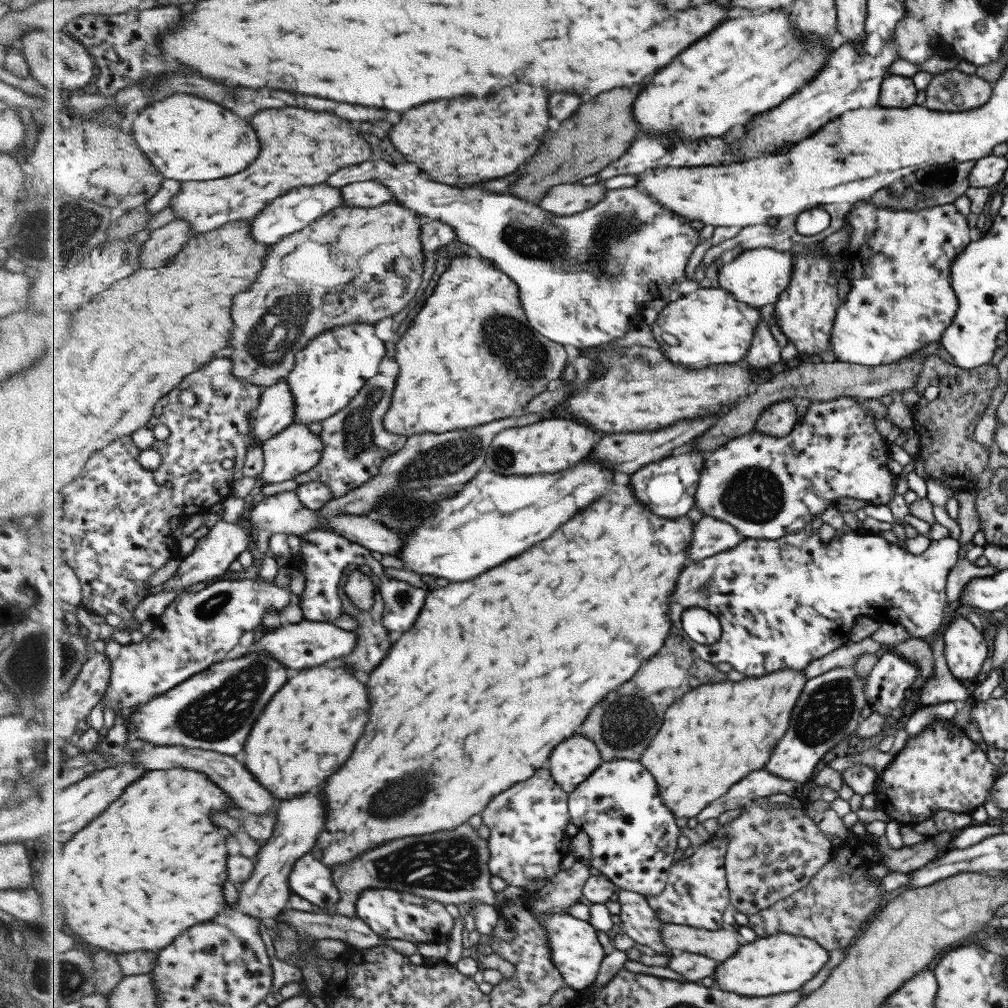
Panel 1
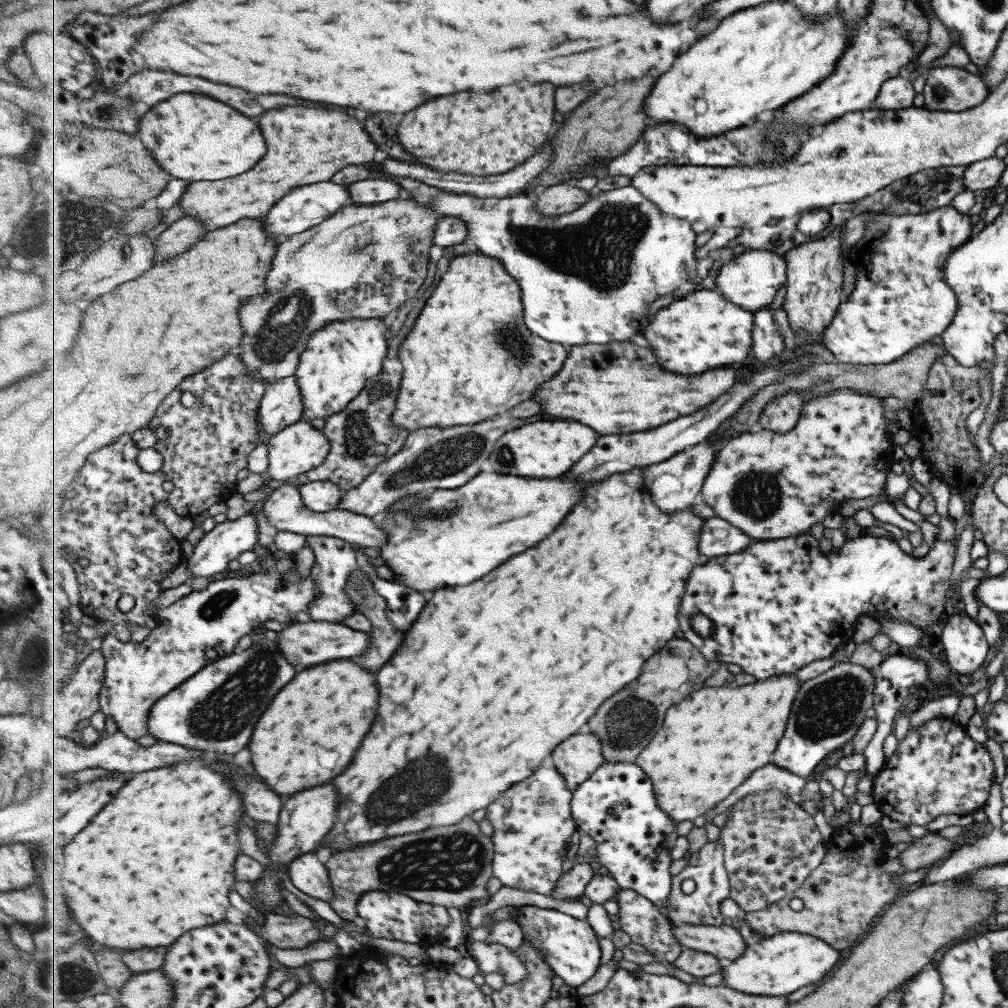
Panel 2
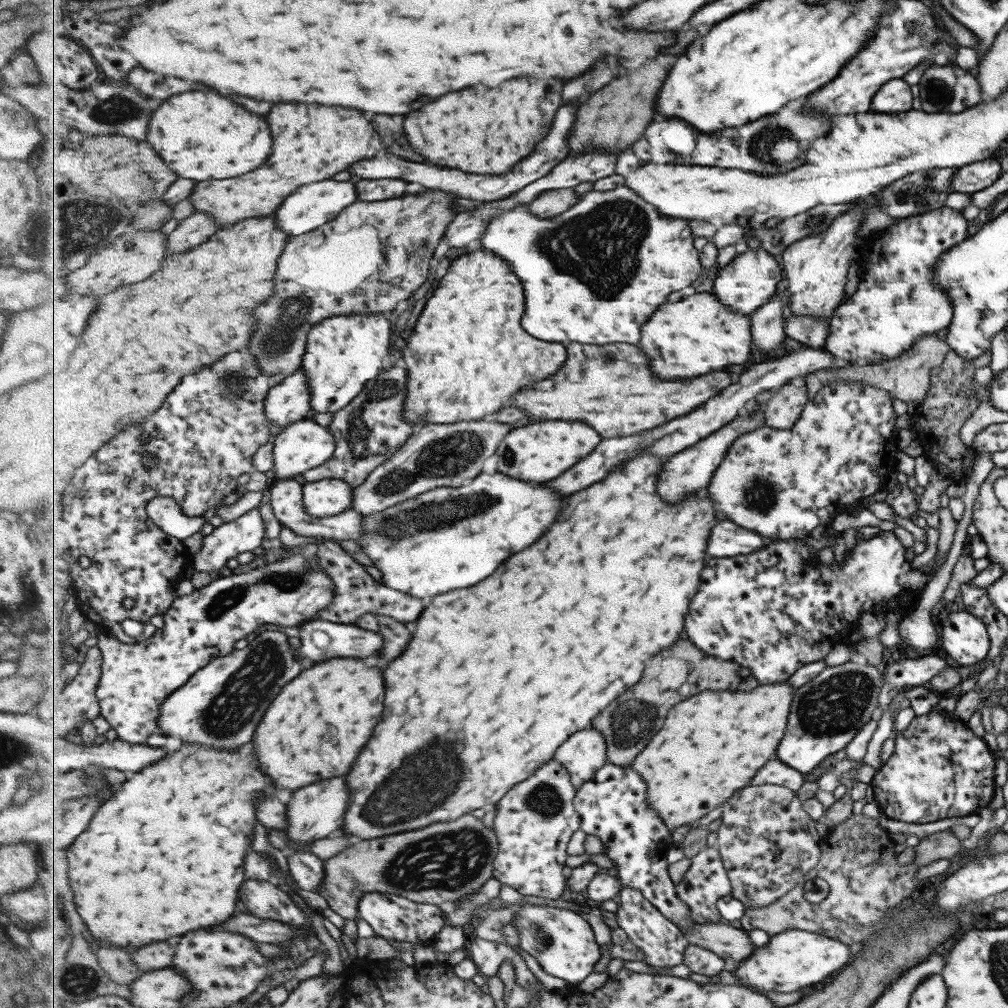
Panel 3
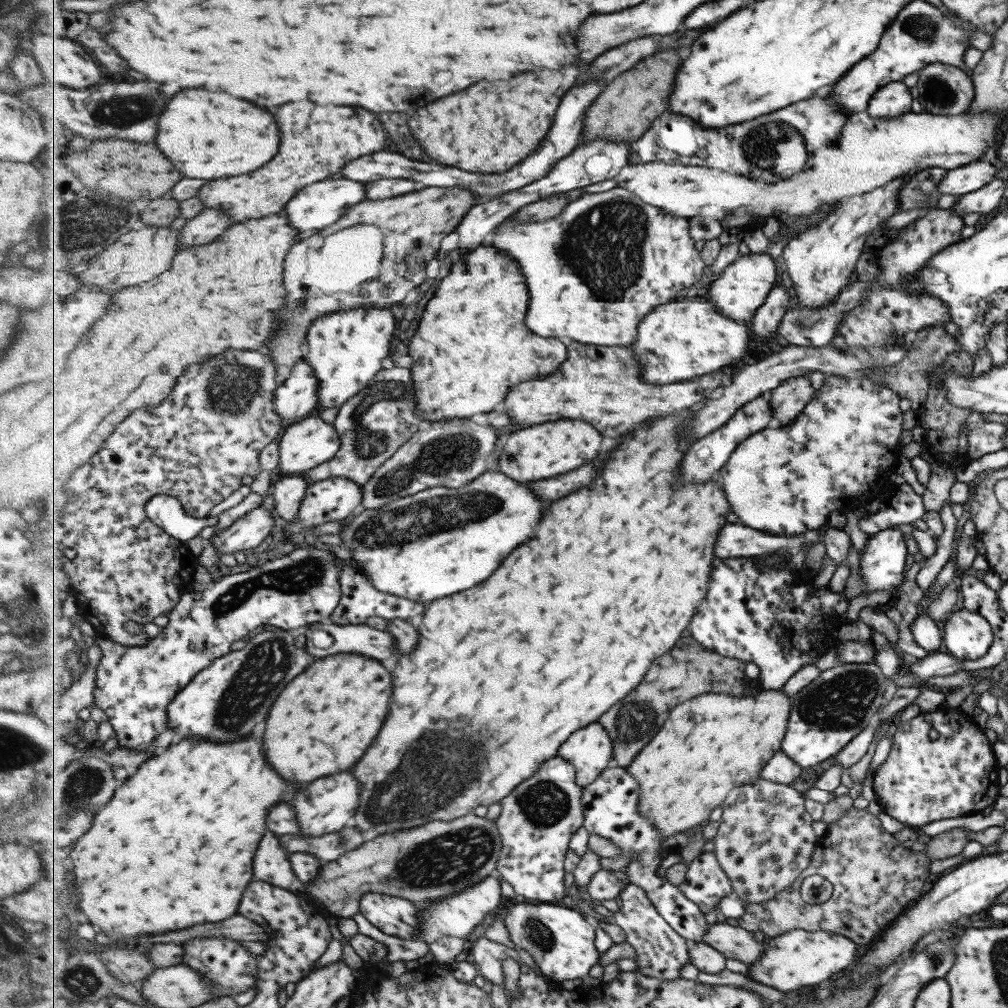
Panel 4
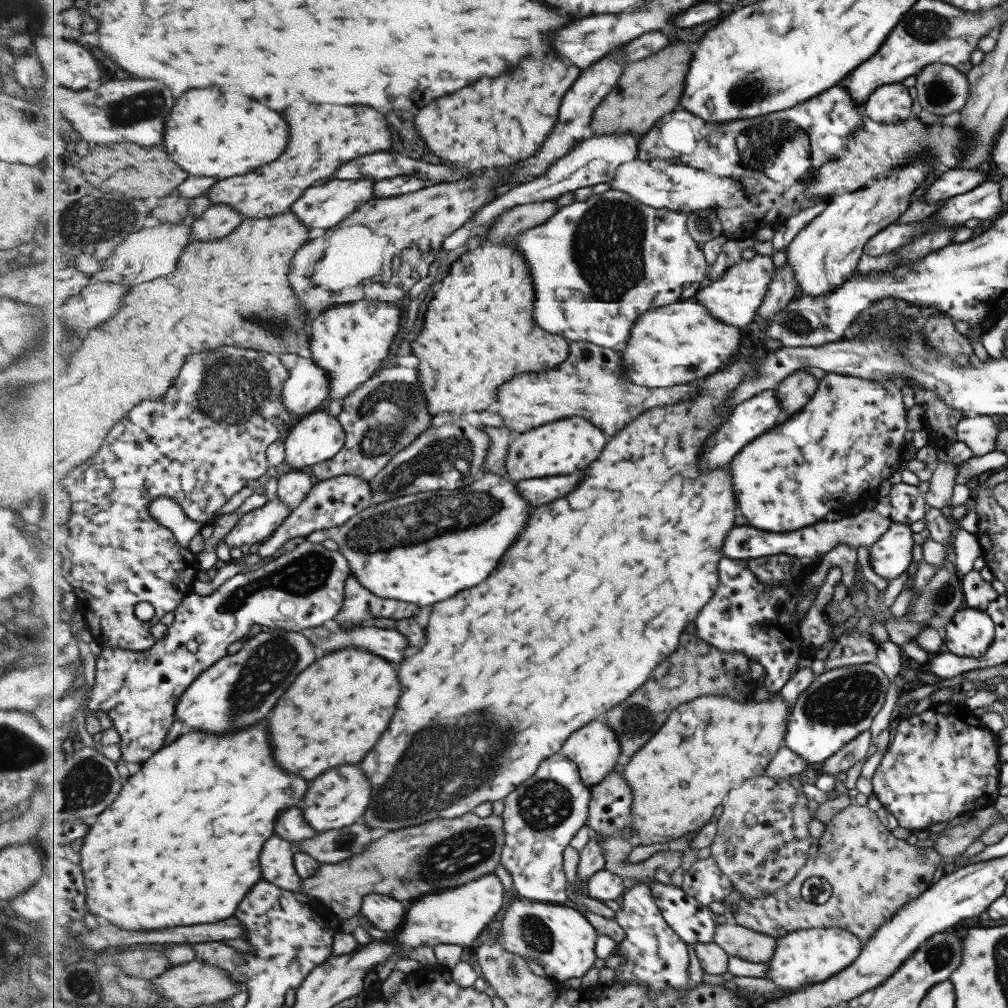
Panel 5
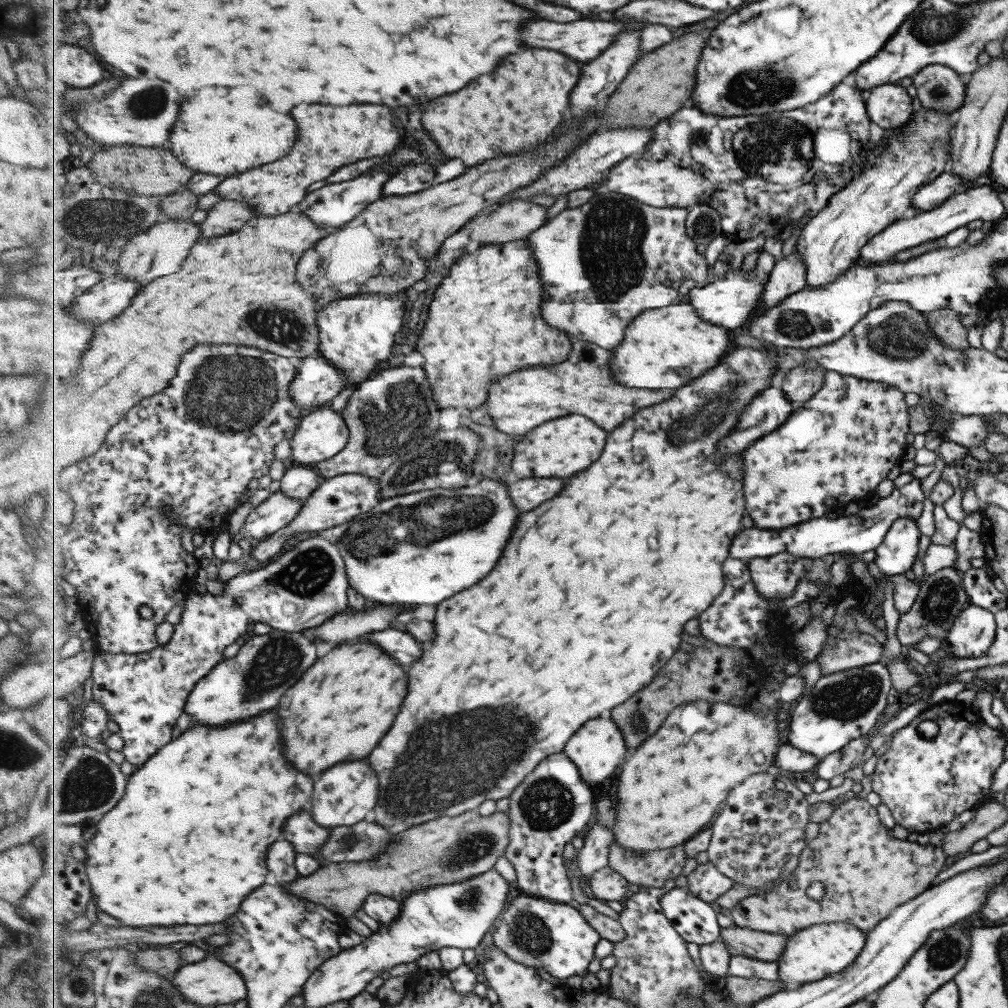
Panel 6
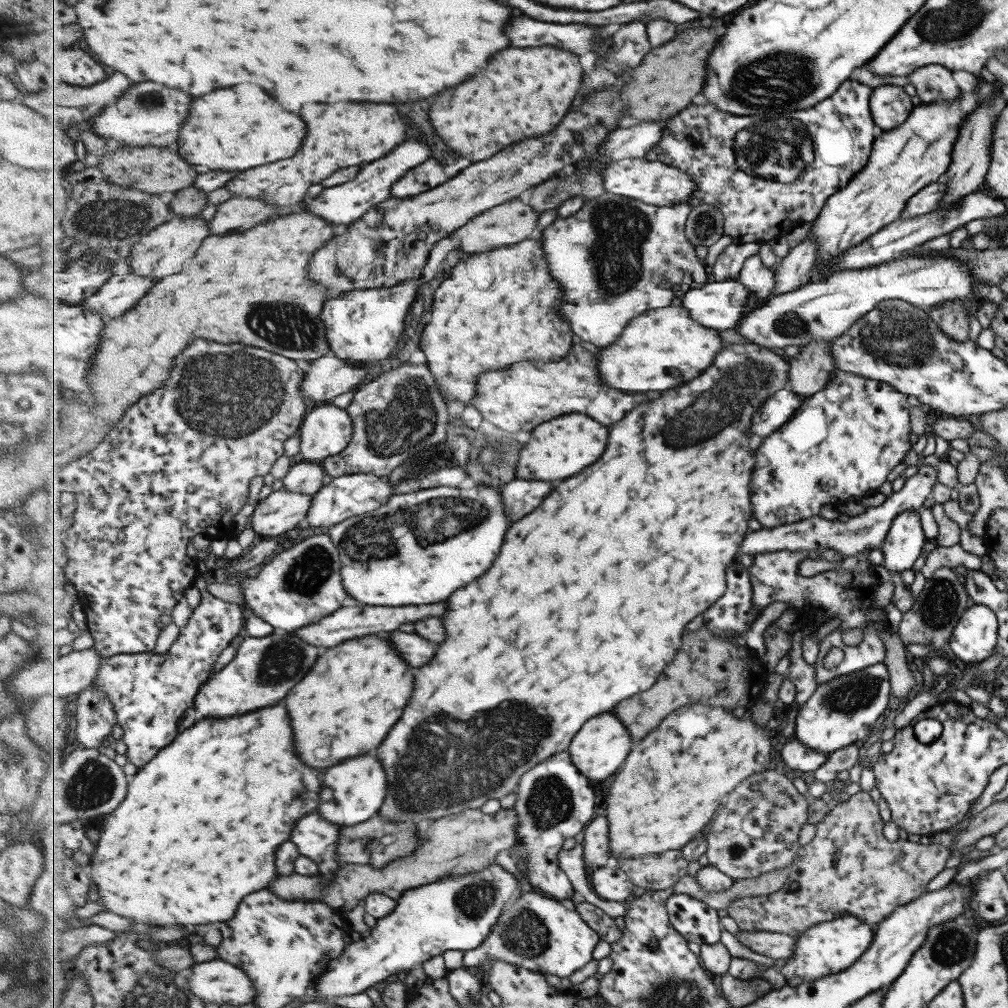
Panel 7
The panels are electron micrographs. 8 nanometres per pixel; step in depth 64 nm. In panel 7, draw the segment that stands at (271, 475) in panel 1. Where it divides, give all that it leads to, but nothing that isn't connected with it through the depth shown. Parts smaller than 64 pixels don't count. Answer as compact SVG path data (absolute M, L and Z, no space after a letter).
M333 403L314 406L305 419L300 432L301 452L296 460L323 462L328 457L343 453L355 437L355 422L348 409L338 408Z

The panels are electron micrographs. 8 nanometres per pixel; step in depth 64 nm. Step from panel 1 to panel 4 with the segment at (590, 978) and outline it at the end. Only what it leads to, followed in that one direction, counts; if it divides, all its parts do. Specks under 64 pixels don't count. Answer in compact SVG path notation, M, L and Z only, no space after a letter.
M523 901L509 905L507 925L510 929L513 941L517 947L526 950L541 968L544 975L559 984L564 980L582 980L592 972L592 968L600 962L602 952L597 946L597 927L592 924L590 918L580 912L578 908L566 907L562 903L527 903Z

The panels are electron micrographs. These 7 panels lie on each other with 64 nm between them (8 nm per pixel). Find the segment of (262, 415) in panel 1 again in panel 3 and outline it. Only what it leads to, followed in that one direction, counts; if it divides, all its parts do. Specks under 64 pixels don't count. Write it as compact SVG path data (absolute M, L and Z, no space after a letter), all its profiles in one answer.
M302 366L299 372L286 376L280 384L272 387L267 398L268 419L276 428L283 429L310 417L312 405L309 376Z

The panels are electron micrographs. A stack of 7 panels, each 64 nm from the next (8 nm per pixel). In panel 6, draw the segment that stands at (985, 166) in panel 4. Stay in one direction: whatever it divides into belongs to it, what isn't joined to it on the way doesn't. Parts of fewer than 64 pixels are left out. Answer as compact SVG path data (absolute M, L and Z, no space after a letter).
M948 169L942 172L934 182L917 190L910 203L910 210L920 209L928 212L939 208L948 200L948 197L960 193L962 188L965 188L962 180Z

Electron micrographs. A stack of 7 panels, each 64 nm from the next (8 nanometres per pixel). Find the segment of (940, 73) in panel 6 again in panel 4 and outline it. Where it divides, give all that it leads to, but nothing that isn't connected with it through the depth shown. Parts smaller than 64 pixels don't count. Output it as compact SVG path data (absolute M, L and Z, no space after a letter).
M932 63L920 71L916 85L923 111L933 115L957 115L971 107L975 97L970 73L949 64Z

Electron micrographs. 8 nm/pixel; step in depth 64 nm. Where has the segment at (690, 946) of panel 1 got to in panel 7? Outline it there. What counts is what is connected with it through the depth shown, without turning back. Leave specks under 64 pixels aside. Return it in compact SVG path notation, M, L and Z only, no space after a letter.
M741 929L735 936L740 943L754 952L764 954L764 956L769 956L777 961L780 958L791 959L795 955L799 943L794 936L782 932L750 932Z

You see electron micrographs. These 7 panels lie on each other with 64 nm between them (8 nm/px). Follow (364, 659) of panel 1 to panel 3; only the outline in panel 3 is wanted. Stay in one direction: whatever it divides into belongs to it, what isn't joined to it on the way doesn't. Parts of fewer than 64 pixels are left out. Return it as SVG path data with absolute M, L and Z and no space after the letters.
M378 613L378 620L380 620L380 626L382 629L379 631L380 634L384 635L384 654L379 657L379 667L384 670L384 666L402 656L402 652L410 646L410 640L412 640L412 630L406 626L406 623L402 623L394 618L391 618L384 613Z

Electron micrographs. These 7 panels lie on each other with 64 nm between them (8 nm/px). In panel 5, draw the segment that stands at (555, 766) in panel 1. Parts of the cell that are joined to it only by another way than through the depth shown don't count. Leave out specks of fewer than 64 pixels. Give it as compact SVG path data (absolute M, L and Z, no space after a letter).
M599 719L574 734L562 754L579 765L583 781L593 786L612 774L624 748L611 723Z

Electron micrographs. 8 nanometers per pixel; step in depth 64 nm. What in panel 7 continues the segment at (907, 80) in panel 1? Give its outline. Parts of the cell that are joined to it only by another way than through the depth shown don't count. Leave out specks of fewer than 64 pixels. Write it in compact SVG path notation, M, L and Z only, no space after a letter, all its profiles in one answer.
M883 84L874 87L869 98L870 112L879 131L900 126L913 109L912 101L903 87Z

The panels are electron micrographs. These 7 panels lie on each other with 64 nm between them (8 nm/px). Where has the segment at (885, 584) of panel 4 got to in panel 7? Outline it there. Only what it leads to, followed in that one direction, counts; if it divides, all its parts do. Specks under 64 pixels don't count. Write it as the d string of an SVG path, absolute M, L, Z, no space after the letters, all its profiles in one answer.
M915 510L901 512L892 521L881 546L884 568L898 573L911 569L926 542L919 513Z

